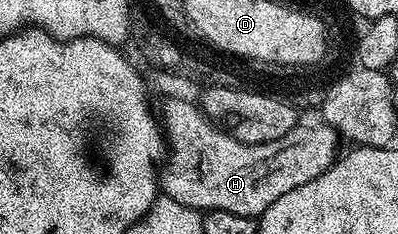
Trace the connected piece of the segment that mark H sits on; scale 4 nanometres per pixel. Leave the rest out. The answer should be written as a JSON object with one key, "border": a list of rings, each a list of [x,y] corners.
{"border":[[[173,103],[173,109],[167,114],[167,121],[169,121],[169,131],[167,127],[167,135],[173,138],[173,148],[169,151],[169,160],[166,161],[165,167],[163,163],[163,170],[160,172],[159,181],[163,186],[164,194],[170,195],[175,201],[179,201],[188,207],[194,207],[196,211],[226,211],[227,213],[239,213],[240,215],[248,215],[250,217],[259,217],[269,208],[272,203],[279,201],[279,197],[283,197],[283,193],[291,193],[291,189],[299,189],[299,185],[307,185],[307,181],[315,181],[315,177],[322,175],[331,164],[338,158],[339,150],[337,151],[337,143],[339,144],[339,136],[332,127],[329,127],[324,121],[316,121],[310,127],[298,125],[292,127],[289,132],[283,137],[279,137],[270,143],[241,143],[234,135],[230,135],[228,130],[221,131],[204,110],[193,110],[192,107],[186,106],[185,103]]]}

